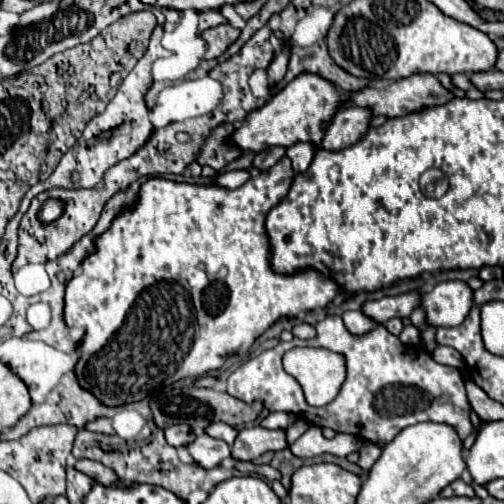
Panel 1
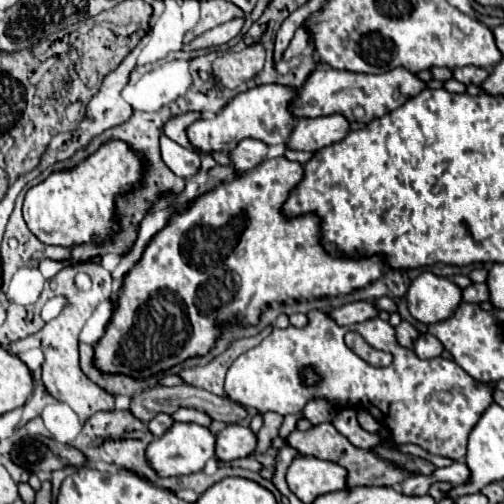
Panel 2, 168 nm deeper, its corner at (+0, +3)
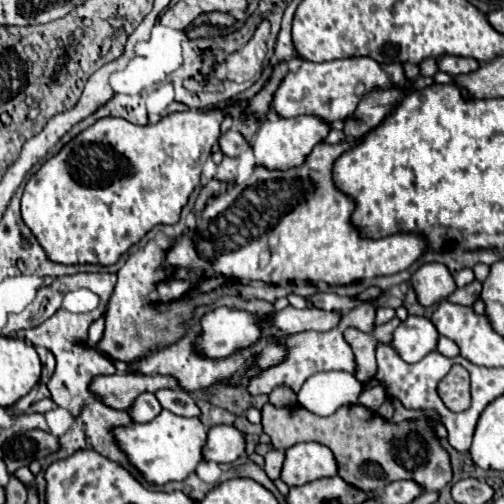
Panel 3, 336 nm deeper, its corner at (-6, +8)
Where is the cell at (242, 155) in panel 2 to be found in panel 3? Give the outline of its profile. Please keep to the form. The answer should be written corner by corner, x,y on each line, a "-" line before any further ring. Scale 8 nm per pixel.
228,130
226,134
220,136
220,148
226,156
230,158
236,158
240,152
246,152
246,150
252,150
250,142
238,132
238,130

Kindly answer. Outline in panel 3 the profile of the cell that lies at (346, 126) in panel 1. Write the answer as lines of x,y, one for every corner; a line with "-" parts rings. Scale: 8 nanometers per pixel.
270,108
264,122
260,124
256,138
252,140
252,152
256,156
258,166
266,168
292,168
312,152
312,148
326,140
330,132
330,124
320,120
318,116
296,116
296,118
282,118
273,108

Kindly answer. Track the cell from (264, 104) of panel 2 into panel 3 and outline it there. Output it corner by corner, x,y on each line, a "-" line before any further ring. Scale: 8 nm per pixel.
236,100
228,108
186,110
164,116
158,124
136,126
128,120
98,120
88,130
68,142
58,156
42,164
28,180
22,196
22,218
38,238
50,260
62,264
114,264
132,244
156,224
174,224
192,190
200,184
202,166
212,146
220,138
220,124
226,116
234,120
248,118
248,100

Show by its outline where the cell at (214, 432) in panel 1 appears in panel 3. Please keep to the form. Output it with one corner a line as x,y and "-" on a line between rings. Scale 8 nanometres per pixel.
186,390
156,392
156,398
164,410
170,410
174,414
180,414
180,416
200,416
202,414
200,408
196,406
196,400

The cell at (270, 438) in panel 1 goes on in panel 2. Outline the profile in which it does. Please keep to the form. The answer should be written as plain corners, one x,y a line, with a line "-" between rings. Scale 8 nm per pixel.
226,425
216,435
216,459
218,461
234,461
240,457
248,457
256,449
256,435
248,427

